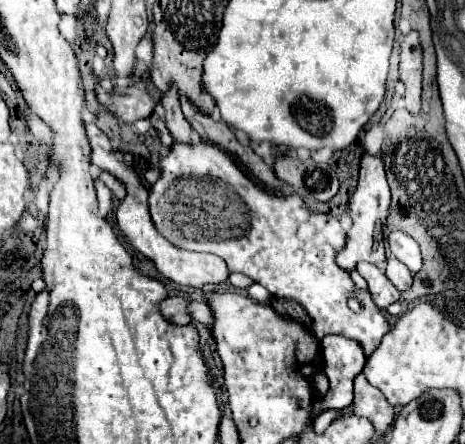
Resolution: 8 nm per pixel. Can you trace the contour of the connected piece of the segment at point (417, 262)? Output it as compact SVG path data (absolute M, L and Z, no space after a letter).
M391 231L387 241L391 247L391 253L401 263L405 263L411 269L411 273L417 273L421 269L421 251L419 251L417 241L413 241L413 237L409 237L407 233L401 233L401 231Z

